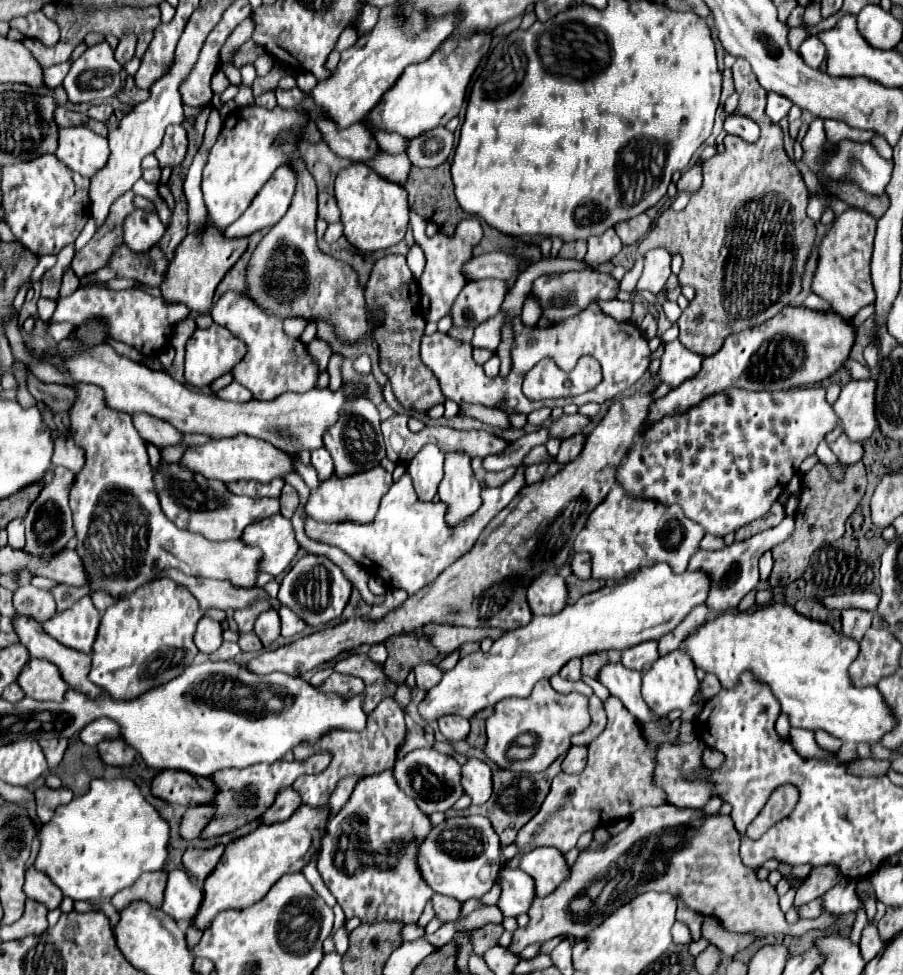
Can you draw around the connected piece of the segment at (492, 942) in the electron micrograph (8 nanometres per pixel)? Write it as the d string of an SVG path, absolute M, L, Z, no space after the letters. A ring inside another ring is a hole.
M486 924L484 928L474 930L474 932L470 934L470 938L472 938L472 944L474 944L474 948L476 948L476 954L482 956L488 948L496 946L502 932L504 932L502 924Z

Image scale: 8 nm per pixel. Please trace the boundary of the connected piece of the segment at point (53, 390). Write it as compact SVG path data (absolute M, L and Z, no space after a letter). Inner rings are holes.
M30 372L26 374L26 386L30 394L38 400L44 402L52 412L62 412L68 410L74 402L74 388L66 386L56 386L56 384L44 384Z

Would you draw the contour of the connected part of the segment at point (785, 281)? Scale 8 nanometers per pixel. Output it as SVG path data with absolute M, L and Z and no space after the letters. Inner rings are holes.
M738 58L732 66L732 72L736 92L740 94L736 110L742 110L742 114L750 116L756 124L762 124L760 140L756 144L748 144L738 136L726 136L724 154L716 154L714 158L702 164L702 186L698 188L698 192L692 194L688 206L682 212L662 212L652 230L652 220L646 214L640 214L628 222L620 222L620 226L614 228L624 246L638 244L646 236L638 246L640 254L654 247L662 247L670 254L680 254L684 258L678 278L682 286L696 288L696 298L690 302L690 306L682 312L678 320L678 340L682 342L682 346L700 356L716 354L728 334L736 334L746 328L764 324L768 318L776 316L782 308L786 308L792 298L798 296L800 278L810 256L812 242L816 238L814 222L806 216L806 206L810 200L806 184L794 162L784 152L780 126L770 122L770 118L764 114L768 96L766 90L758 84L746 60Z

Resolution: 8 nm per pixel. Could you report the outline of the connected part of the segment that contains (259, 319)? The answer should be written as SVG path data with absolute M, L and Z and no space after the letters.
M226 292L210 310L210 316L216 324L228 328L236 338L248 346L244 362L236 366L234 380L246 386L256 400L274 400L284 392L308 392L316 386L318 370L312 358L308 356L306 344L298 338L288 338L282 330L280 318L264 314L254 302L250 302L240 292Z

